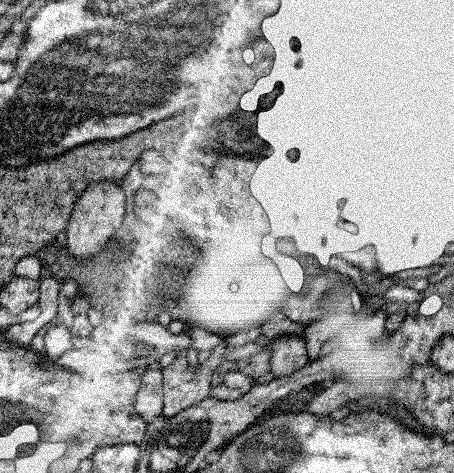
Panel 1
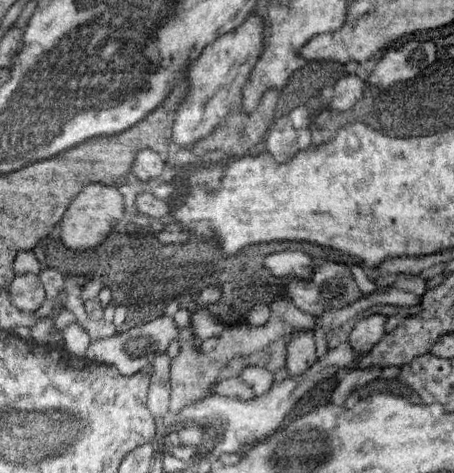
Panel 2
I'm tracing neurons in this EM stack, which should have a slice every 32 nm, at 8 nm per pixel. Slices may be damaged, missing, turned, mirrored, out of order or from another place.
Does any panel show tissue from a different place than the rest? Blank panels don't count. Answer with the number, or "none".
none

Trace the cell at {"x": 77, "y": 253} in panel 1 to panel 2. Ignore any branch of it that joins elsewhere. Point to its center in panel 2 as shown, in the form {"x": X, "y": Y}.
{"x": 92, "y": 217}

